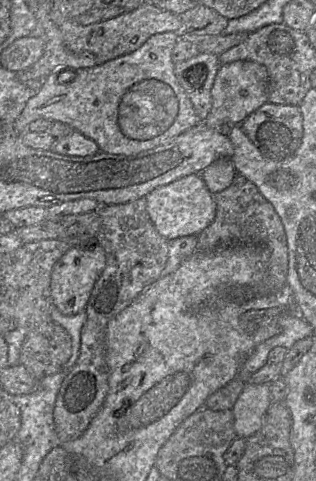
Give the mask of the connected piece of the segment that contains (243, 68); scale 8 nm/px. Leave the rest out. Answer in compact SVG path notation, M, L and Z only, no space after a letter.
M235 61L221 65L212 89L212 107L204 120L211 128L223 123L240 125L242 121L264 103L268 102L269 77L266 68L253 61Z

